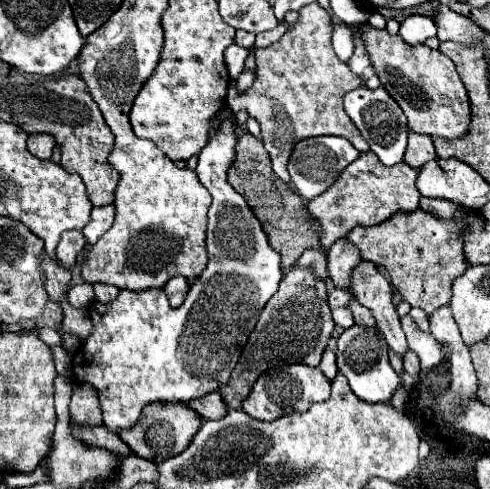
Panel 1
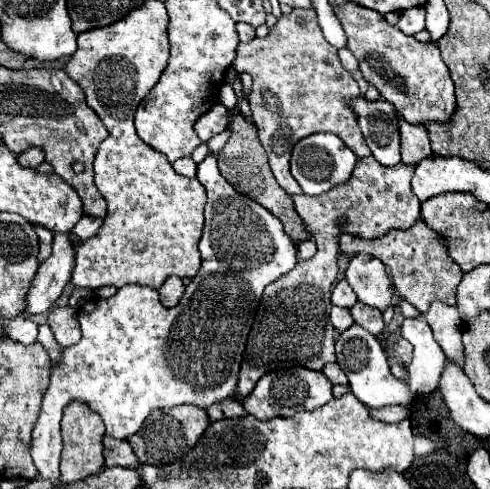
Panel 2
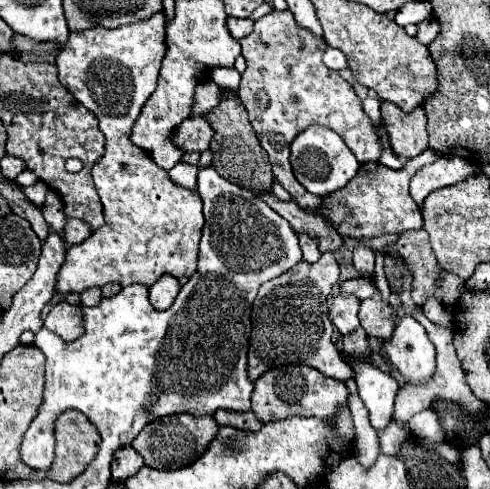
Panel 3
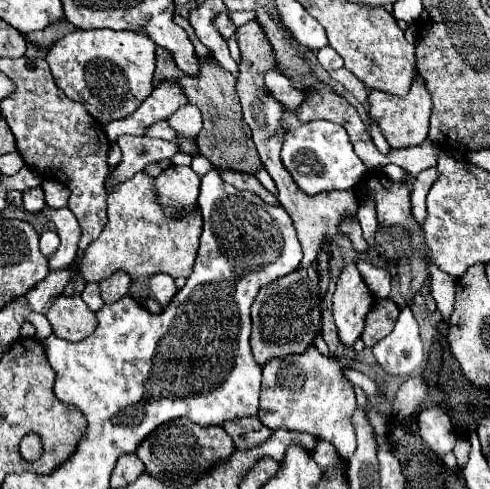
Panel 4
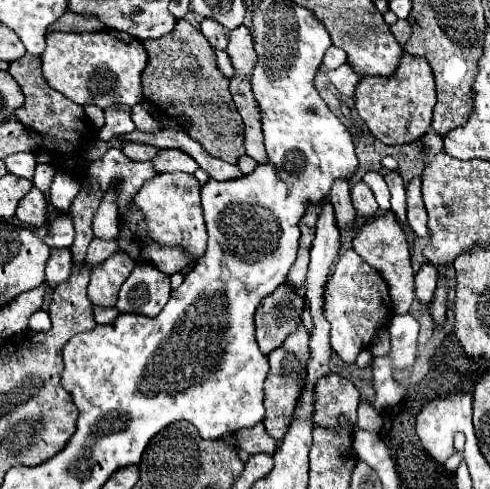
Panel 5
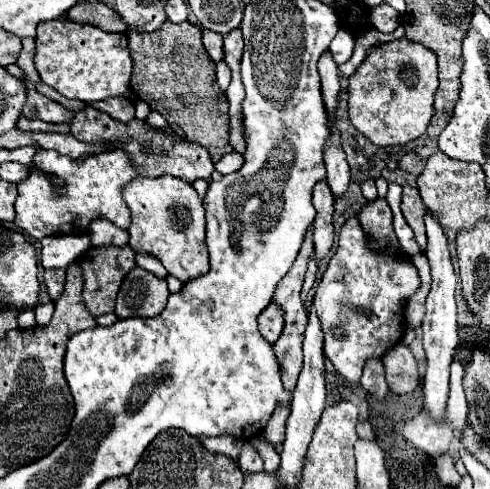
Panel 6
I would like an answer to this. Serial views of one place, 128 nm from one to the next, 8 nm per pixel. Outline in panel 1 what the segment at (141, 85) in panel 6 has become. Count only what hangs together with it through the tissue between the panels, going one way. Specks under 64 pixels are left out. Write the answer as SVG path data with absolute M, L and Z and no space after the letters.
M244 132L242 136L238 136L236 156L228 168L228 182L238 194L242 194L248 200L254 214L260 218L260 222L270 238L270 244L282 256L284 270L292 268L304 250L308 250L308 248L322 250L320 236L316 232L316 226L312 226L314 222L310 220L310 216L302 204L302 198L288 184L280 182L280 178L274 176L270 156L268 156L268 152L264 152L262 140L254 138L250 132Z

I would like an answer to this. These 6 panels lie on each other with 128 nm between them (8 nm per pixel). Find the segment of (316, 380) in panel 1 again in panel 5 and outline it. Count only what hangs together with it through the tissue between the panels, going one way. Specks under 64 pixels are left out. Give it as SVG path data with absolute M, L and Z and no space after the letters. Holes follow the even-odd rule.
M298 324L296 332L292 332L284 344L280 348L276 348L268 358L270 358L270 374L268 374L268 380L264 384L264 406L266 406L266 418L264 418L264 426L268 430L268 434L274 438L274 440L282 440L288 426L290 426L290 420L294 416L294 408L296 408L296 402L300 398L300 390L302 386L306 384L306 364L308 364L308 330ZM328 374L318 380L314 398L314 424L324 428L336 428L338 416L346 416L352 426L356 424L356 408L360 402L360 394L350 380L336 374Z

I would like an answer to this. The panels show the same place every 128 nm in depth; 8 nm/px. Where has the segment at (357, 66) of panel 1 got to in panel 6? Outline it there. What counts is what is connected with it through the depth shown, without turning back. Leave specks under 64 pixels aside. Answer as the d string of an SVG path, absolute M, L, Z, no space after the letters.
M340 28L338 34L334 36L332 44L330 44L330 50L332 50L332 56L334 56L336 64L346 62L352 56L352 50L354 50L354 34Z

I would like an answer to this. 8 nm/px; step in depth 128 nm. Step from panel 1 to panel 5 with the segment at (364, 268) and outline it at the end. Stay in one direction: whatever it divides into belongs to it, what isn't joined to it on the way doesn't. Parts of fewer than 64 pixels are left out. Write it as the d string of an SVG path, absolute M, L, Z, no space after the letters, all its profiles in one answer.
M336 180L336 184L332 184L332 192L328 194L328 198L330 198L332 206L334 206L338 226L348 226L350 228L354 224L356 210L354 210L352 200L350 200L348 180Z

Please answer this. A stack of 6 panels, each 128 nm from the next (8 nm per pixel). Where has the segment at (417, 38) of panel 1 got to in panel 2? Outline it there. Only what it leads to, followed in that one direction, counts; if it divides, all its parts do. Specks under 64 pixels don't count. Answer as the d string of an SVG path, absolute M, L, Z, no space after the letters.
M416 6L416 8L408 8L400 20L398 20L398 28L408 34L408 36L414 36L416 32L424 30L424 16L426 16L426 10L424 6Z

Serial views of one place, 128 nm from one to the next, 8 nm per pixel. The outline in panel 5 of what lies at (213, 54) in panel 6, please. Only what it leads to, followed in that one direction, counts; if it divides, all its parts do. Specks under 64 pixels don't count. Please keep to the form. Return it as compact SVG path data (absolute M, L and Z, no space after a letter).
M202 20L200 30L214 50L226 50L228 34L230 34L228 28L224 28L222 24L216 24L216 20Z

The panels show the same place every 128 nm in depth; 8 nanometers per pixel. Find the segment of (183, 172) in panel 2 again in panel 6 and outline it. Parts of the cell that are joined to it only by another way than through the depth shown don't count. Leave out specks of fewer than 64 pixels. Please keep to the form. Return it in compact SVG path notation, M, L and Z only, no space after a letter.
M138 176L122 188L122 198L132 214L132 222L128 226L128 246L134 252L158 258L168 274L178 278L182 284L200 278L210 270L208 248L204 242L204 206L188 182L174 176Z

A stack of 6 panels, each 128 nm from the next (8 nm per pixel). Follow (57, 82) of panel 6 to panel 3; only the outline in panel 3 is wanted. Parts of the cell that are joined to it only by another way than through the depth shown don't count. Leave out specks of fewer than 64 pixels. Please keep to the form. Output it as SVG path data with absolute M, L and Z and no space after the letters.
M158 12L150 20L136 22L132 26L120 26L116 30L110 28L90 28L84 32L72 32L68 42L62 46L60 54L56 56L58 78L72 92L72 96L84 104L90 112L96 114L100 122L100 130L106 136L106 152L92 168L92 176L96 182L96 190L104 204L104 220L106 224L100 232L94 232L82 244L70 246L66 252L66 260L56 278L56 292L84 292L92 286L104 286L116 282L120 286L130 284L144 284L152 286L162 274L170 274L174 278L192 276L196 272L196 258L198 258L198 242L202 236L204 216L202 216L202 200L196 190L188 190L176 186L168 172L154 164L150 156L146 156L138 146L128 140L128 134L150 98L156 90L158 72L166 54L166 20L164 14Z

